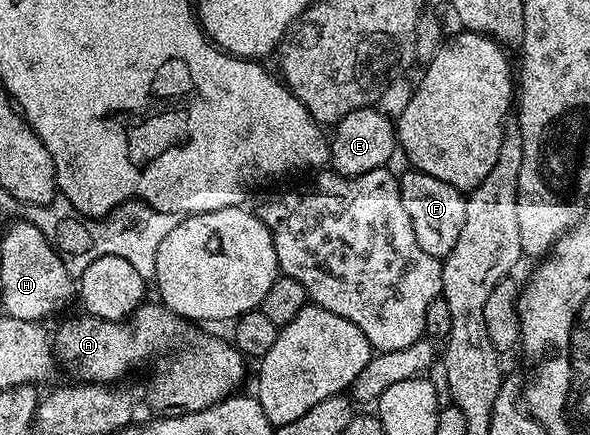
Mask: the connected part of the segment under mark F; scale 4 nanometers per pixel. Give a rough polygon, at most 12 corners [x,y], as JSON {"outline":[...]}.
{"outline":[[414,167],[398,178],[417,243],[445,258],[466,196]]}

